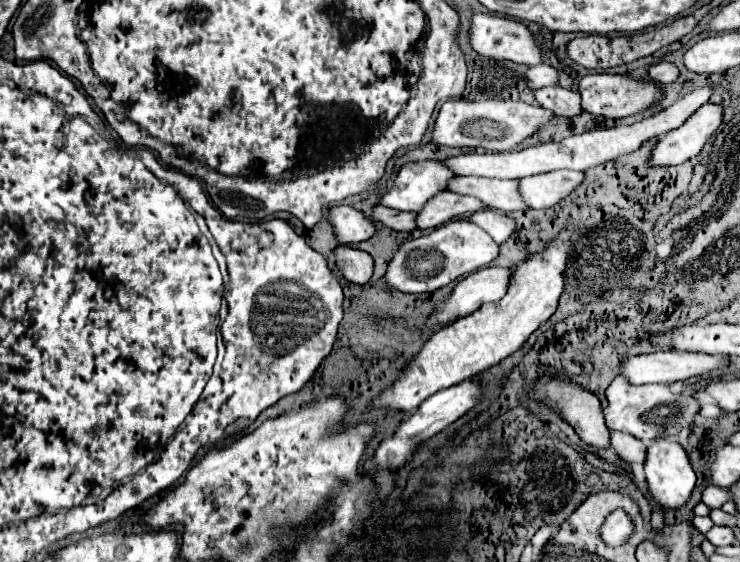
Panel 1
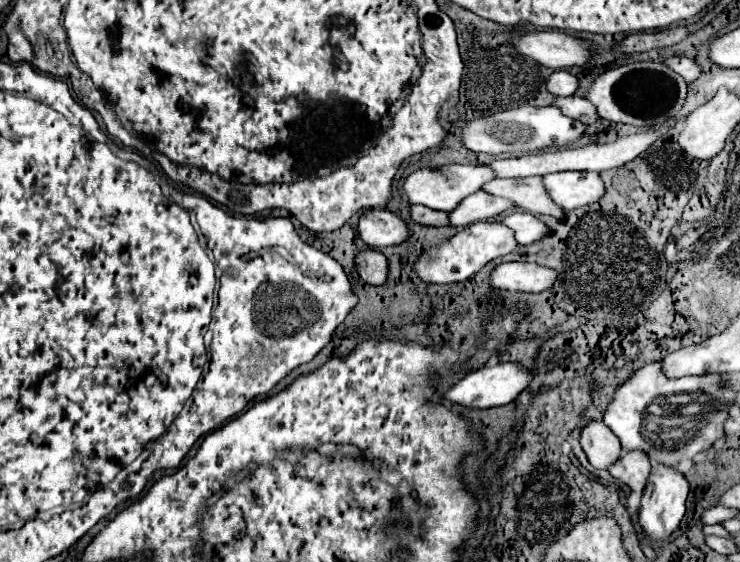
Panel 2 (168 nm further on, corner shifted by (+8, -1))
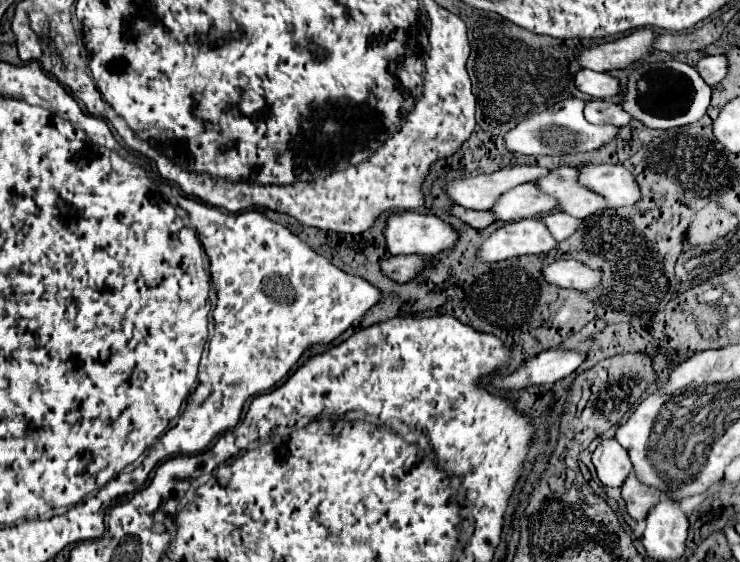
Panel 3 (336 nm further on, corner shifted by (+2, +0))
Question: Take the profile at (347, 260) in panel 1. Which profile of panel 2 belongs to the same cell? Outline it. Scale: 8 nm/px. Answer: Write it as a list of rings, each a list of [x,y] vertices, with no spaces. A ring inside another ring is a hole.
[[[374,249],[362,251],[356,257],[358,275],[370,285],[384,285],[388,279],[388,259]]]

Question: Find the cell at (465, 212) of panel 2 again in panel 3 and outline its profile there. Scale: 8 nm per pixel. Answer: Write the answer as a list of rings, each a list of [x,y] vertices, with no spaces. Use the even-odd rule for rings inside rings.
[[[520,184],[508,192],[504,192],[496,204],[490,208],[496,220],[502,222],[512,222],[512,220],[522,220],[522,218],[534,218],[548,214],[554,210],[554,198],[538,192],[538,188],[530,184]]]

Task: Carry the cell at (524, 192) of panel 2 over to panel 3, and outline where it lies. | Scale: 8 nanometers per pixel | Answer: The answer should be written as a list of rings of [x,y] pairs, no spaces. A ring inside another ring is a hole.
[[[562,166],[550,170],[546,176],[538,180],[532,180],[530,184],[534,184],[540,192],[556,198],[558,202],[556,208],[574,218],[586,218],[594,212],[602,212],[606,208],[606,202],[594,196],[594,192],[582,188],[576,176],[578,176],[578,168]]]

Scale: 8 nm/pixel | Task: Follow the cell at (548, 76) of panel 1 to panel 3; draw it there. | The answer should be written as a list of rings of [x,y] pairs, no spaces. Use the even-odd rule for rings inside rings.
[[[580,70],[574,76],[574,84],[580,92],[592,96],[592,98],[610,98],[620,92],[618,80],[612,78],[606,72],[594,72],[594,70]]]

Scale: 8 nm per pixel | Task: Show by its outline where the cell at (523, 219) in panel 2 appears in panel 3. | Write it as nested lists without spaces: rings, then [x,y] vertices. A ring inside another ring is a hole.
[[[550,212],[550,214],[544,214],[542,216],[542,222],[544,226],[548,228],[548,232],[560,242],[560,240],[566,240],[580,224],[578,218],[572,218],[572,216],[566,216],[564,212]]]

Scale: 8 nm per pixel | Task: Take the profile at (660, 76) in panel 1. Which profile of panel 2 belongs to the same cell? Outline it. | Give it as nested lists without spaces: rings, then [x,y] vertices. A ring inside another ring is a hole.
[[[672,57],[672,59],[666,59],[666,65],[672,67],[676,73],[680,73],[686,79],[686,83],[696,81],[702,75],[702,67],[694,59],[688,59],[688,57]]]

